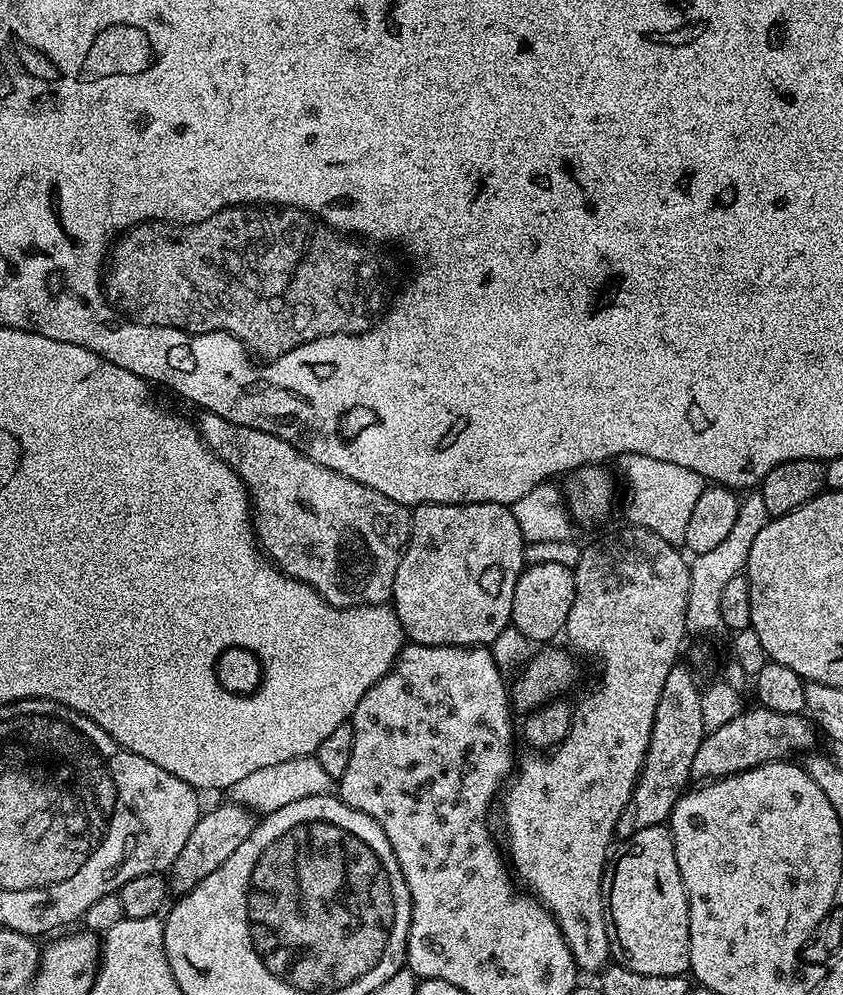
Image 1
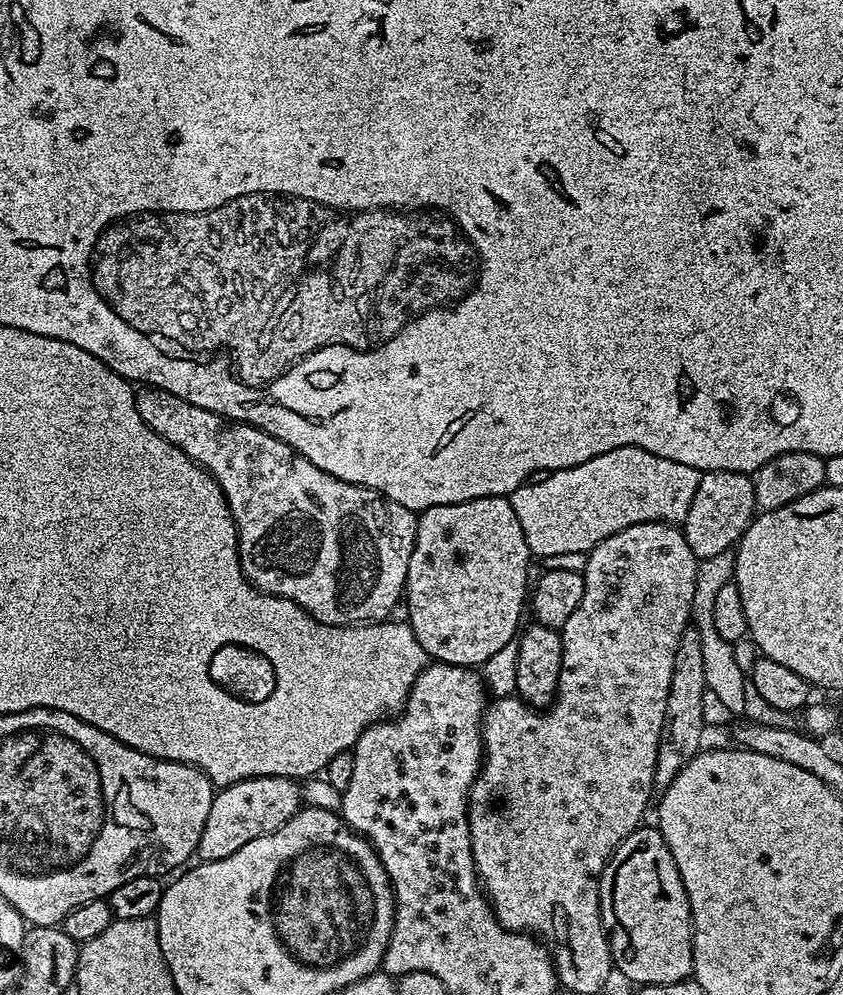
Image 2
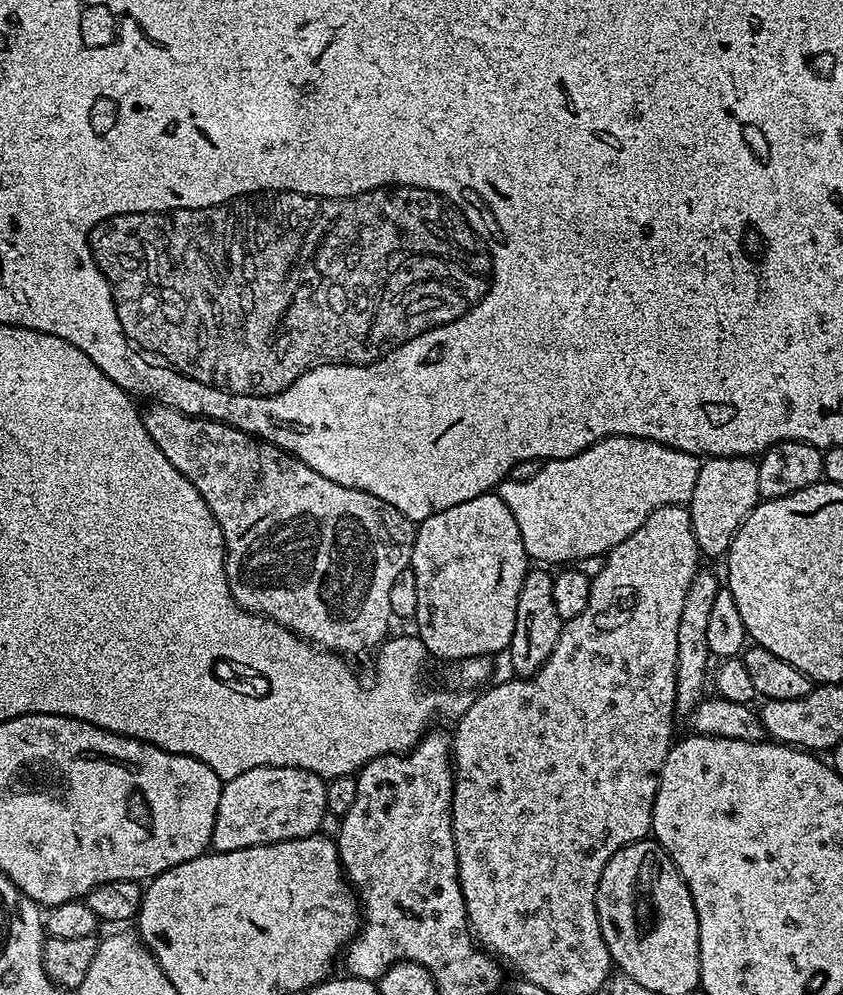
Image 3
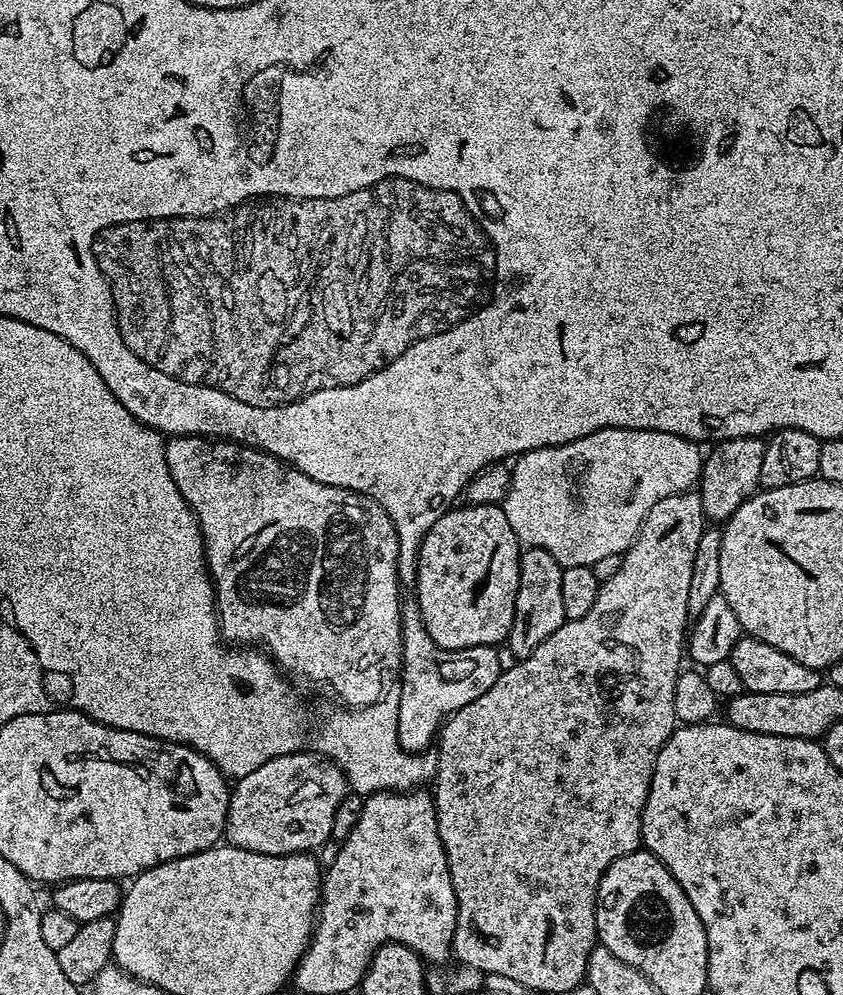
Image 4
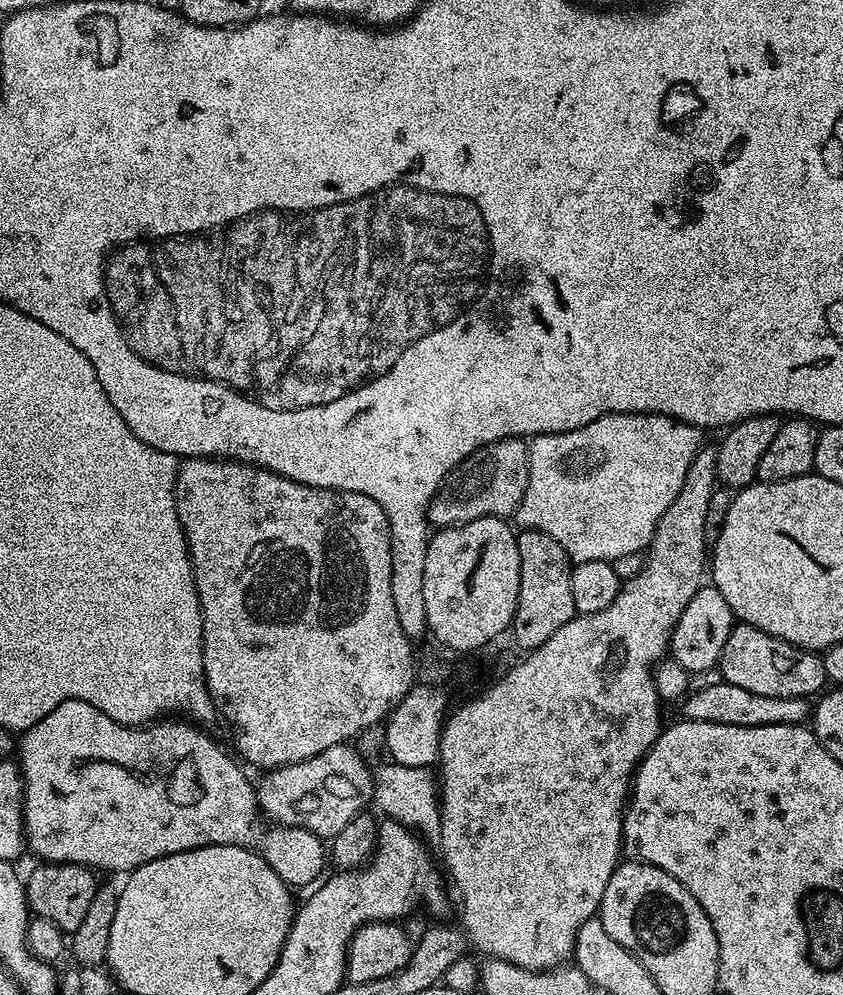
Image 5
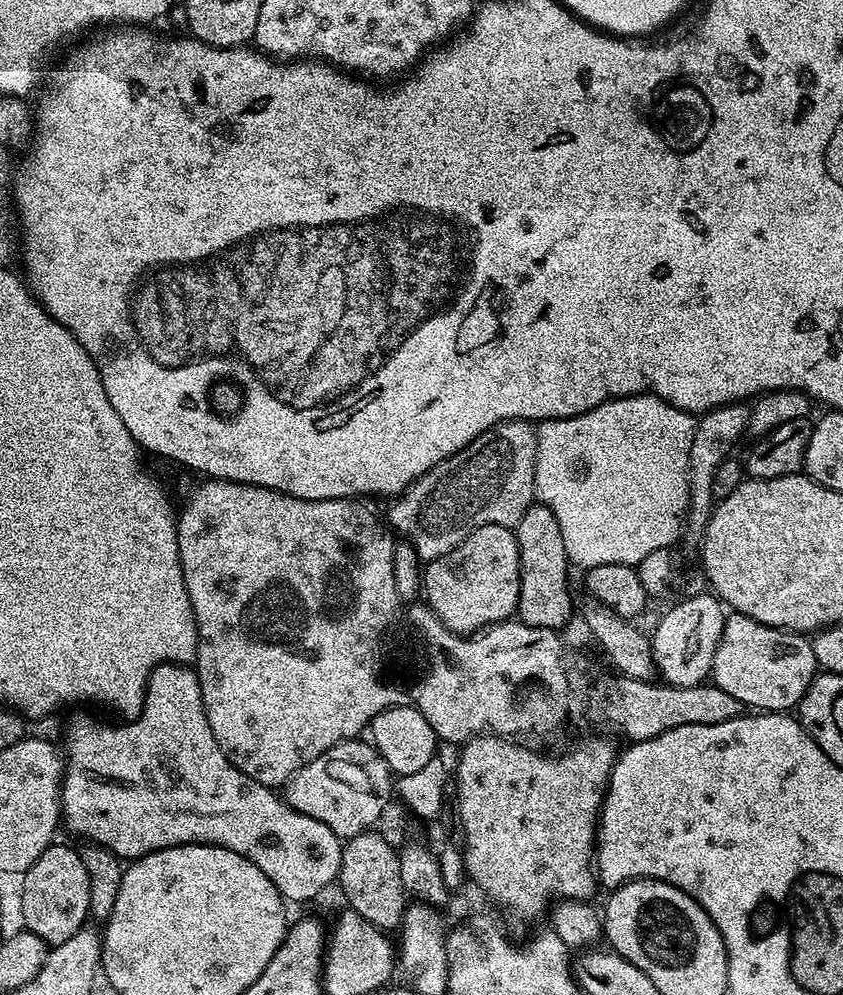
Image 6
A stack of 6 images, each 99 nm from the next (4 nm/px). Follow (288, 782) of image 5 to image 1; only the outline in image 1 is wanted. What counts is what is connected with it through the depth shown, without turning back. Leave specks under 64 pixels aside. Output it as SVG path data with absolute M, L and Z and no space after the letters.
M235 802L220 804L201 815L200 821L190 830L190 838L186 838L186 846L182 846L178 858L174 858L170 869L170 888L173 893L183 894L189 892L206 878L206 874L214 874L246 838L256 829L257 821L252 820L253 813L245 805Z

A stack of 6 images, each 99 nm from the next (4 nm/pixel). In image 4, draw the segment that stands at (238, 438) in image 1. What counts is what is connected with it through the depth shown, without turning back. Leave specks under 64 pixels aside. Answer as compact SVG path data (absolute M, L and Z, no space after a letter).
M173 436L165 443L164 453L170 478L174 478L174 486L178 486L182 498L186 498L192 513L198 518L204 535L204 557L208 559L208 575L212 577L212 589L216 591L216 621L220 623L221 637L232 646L262 646L263 651L275 660L276 667L289 677L297 676L300 680L309 680L312 684L329 688L344 703L341 705L349 709L365 708L384 699L391 689L388 687L397 683L402 663L402 585L396 578L400 543L394 530L394 522L388 517L386 510L382 510L378 502L374 502L369 496L363 496L361 492L318 482L307 476L302 469L293 468L268 452L247 444L237 444L234 440L212 439L207 436Z

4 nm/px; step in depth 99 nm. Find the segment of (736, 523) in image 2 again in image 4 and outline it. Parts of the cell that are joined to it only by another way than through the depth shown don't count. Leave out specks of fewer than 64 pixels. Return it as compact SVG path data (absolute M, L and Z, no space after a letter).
M759 436L730 438L719 441L711 453L705 455L704 468L700 471L698 491L702 498L702 510L705 517L712 522L726 522L750 497L756 495L760 488L762 474L762 454L765 441Z

